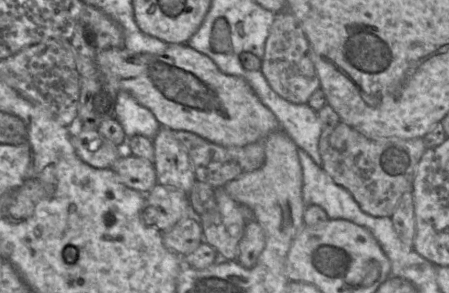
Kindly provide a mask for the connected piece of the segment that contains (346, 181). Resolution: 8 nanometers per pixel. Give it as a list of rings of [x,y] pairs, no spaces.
[[[340,121],[332,129],[323,129],[318,148],[322,158],[323,170],[337,184],[352,194],[362,211],[375,217],[391,217],[401,196],[412,190],[415,168],[426,150],[426,145],[421,137],[412,139],[370,139]]]

